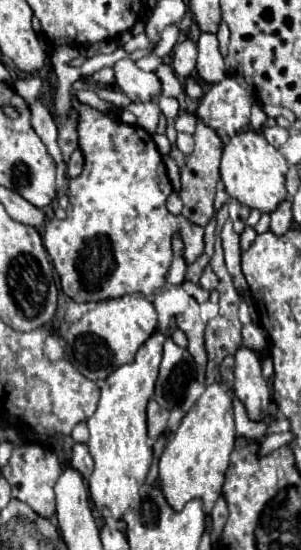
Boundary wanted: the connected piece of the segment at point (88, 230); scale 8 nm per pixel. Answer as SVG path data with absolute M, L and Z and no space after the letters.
M87 104L79 106L83 122L79 122L79 146L85 156L83 174L69 180L69 208L63 220L53 218L45 224L43 246L49 252L61 280L61 290L75 302L103 302L125 294L151 296L167 284L167 270L173 260L171 236L177 232L185 242L185 260L191 264L203 252L203 228L173 216L165 208L167 196L173 192L167 178L163 158L153 136L139 126L129 126L115 116L103 114Z

